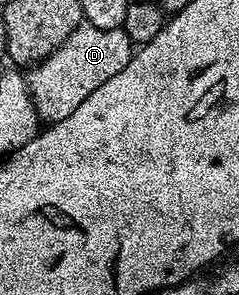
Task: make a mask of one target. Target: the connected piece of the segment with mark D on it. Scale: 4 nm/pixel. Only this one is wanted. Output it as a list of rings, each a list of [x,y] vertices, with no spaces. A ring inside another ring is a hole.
[[[87,22],[78,25],[57,50],[27,73],[30,95],[39,119],[46,124],[70,116],[105,80],[128,66],[134,55],[134,43],[123,29],[96,28]]]

